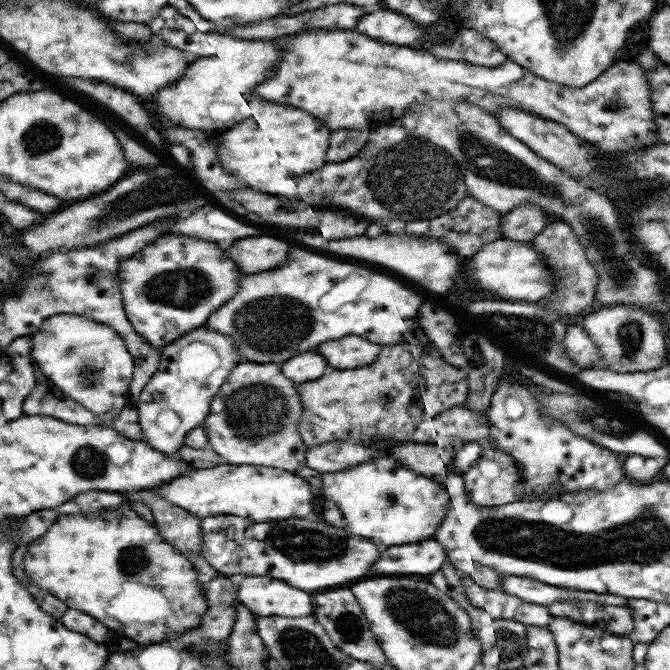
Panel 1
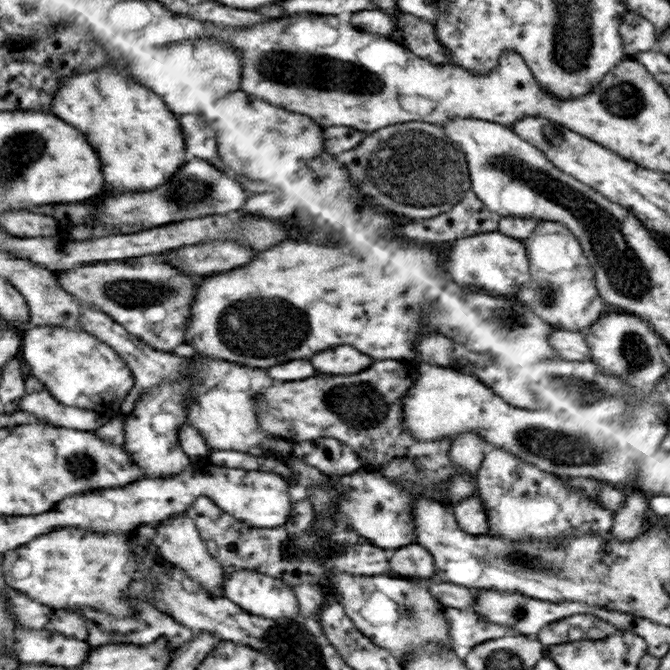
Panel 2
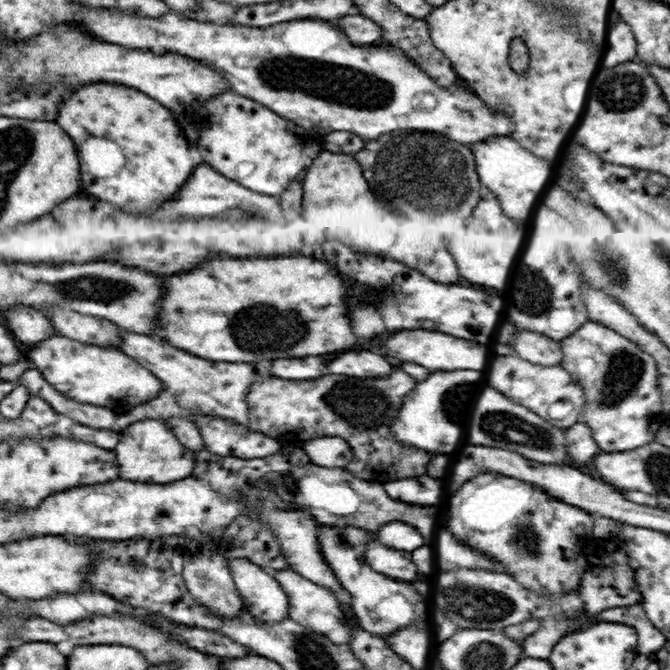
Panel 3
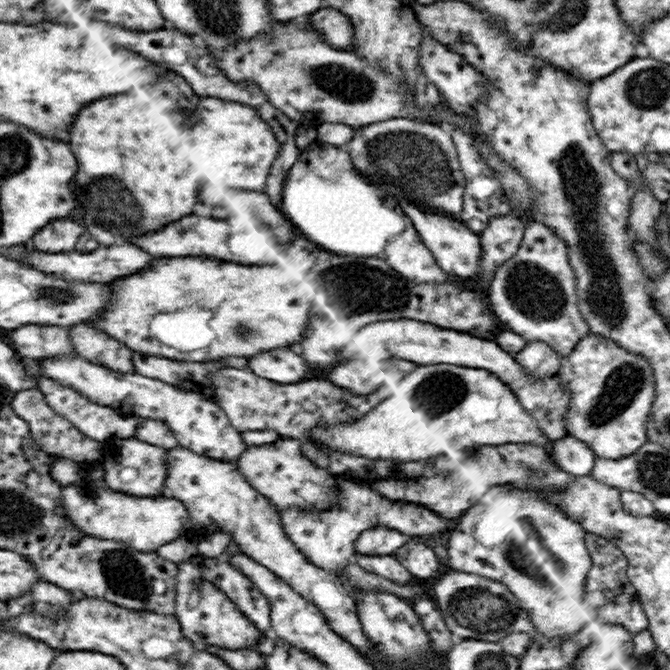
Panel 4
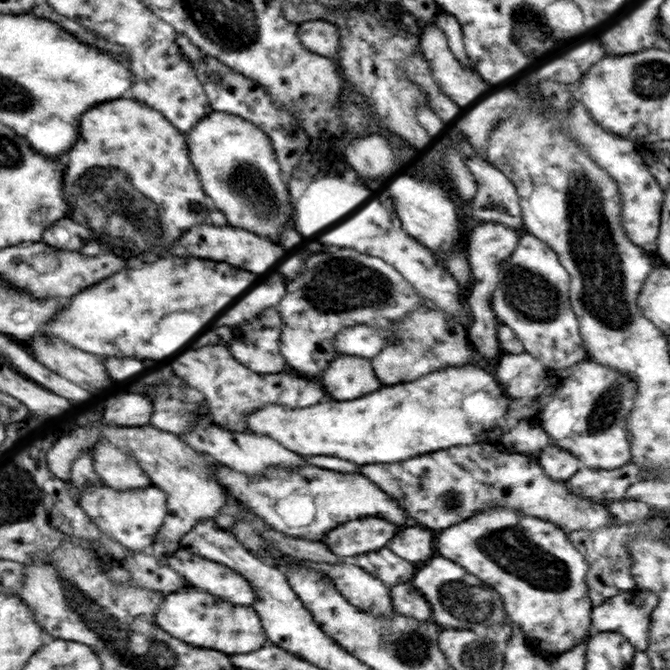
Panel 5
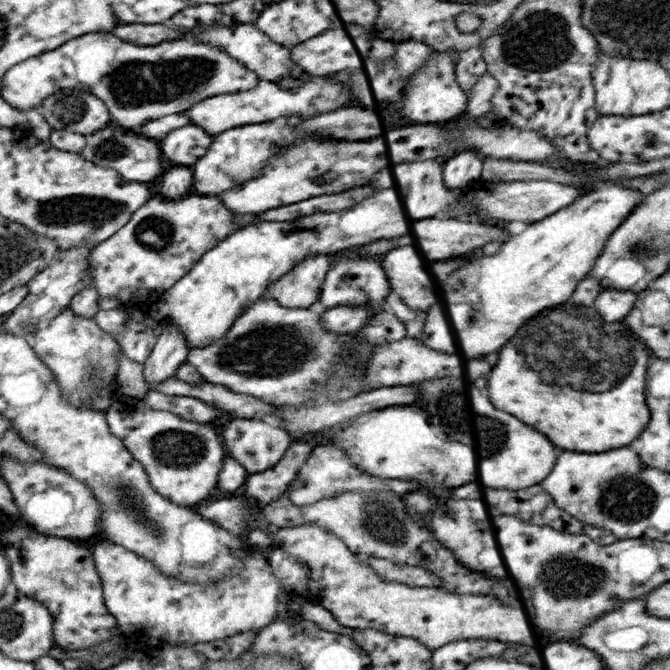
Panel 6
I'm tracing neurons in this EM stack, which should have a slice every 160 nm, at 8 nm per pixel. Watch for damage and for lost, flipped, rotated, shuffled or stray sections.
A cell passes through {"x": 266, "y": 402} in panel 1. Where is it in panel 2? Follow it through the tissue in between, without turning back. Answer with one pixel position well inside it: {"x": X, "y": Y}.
{"x": 220, "y": 404}

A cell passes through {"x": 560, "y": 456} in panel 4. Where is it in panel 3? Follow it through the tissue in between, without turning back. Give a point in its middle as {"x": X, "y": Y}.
{"x": 580, "y": 446}

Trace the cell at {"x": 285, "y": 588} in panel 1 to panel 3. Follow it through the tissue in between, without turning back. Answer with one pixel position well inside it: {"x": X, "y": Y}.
{"x": 261, "y": 595}

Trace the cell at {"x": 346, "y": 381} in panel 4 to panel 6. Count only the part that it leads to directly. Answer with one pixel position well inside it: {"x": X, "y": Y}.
{"x": 297, "y": 288}

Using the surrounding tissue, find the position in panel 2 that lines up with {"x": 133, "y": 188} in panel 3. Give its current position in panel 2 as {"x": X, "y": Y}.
{"x": 137, "y": 190}

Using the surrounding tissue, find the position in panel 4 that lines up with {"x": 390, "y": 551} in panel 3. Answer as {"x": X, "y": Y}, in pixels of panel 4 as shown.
{"x": 373, "y": 552}

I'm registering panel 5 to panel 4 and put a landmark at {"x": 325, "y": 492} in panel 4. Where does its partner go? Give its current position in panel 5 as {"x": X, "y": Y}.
{"x": 317, "y": 482}

